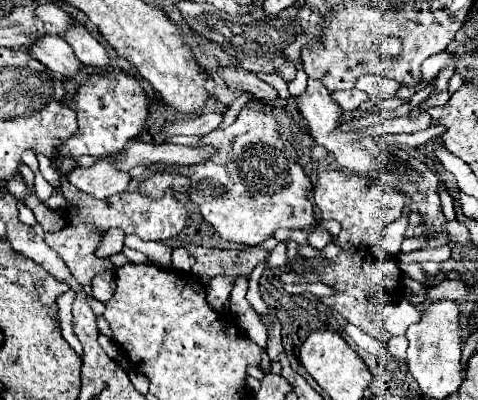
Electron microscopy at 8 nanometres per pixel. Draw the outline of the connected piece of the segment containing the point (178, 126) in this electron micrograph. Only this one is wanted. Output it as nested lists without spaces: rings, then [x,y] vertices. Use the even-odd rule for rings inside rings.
[[[201,114],[193,120],[181,120],[181,122],[175,122],[171,126],[165,126],[163,128],[163,134],[165,136],[175,136],[175,134],[197,134],[197,136],[205,136],[213,130],[219,128],[219,124],[223,122],[223,116],[221,114]]]

